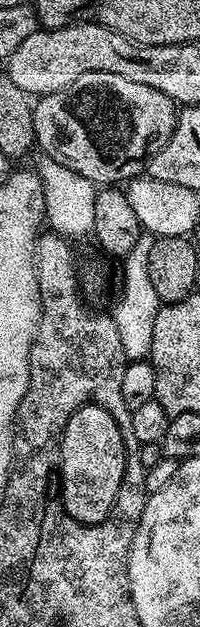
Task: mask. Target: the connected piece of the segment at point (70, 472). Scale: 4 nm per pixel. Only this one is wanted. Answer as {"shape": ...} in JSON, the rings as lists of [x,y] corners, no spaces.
{"shape":[[[85,404],[72,414],[59,441],[62,508],[84,525],[96,525],[113,513],[116,494],[126,469],[126,448],[116,420],[98,404]]]}

